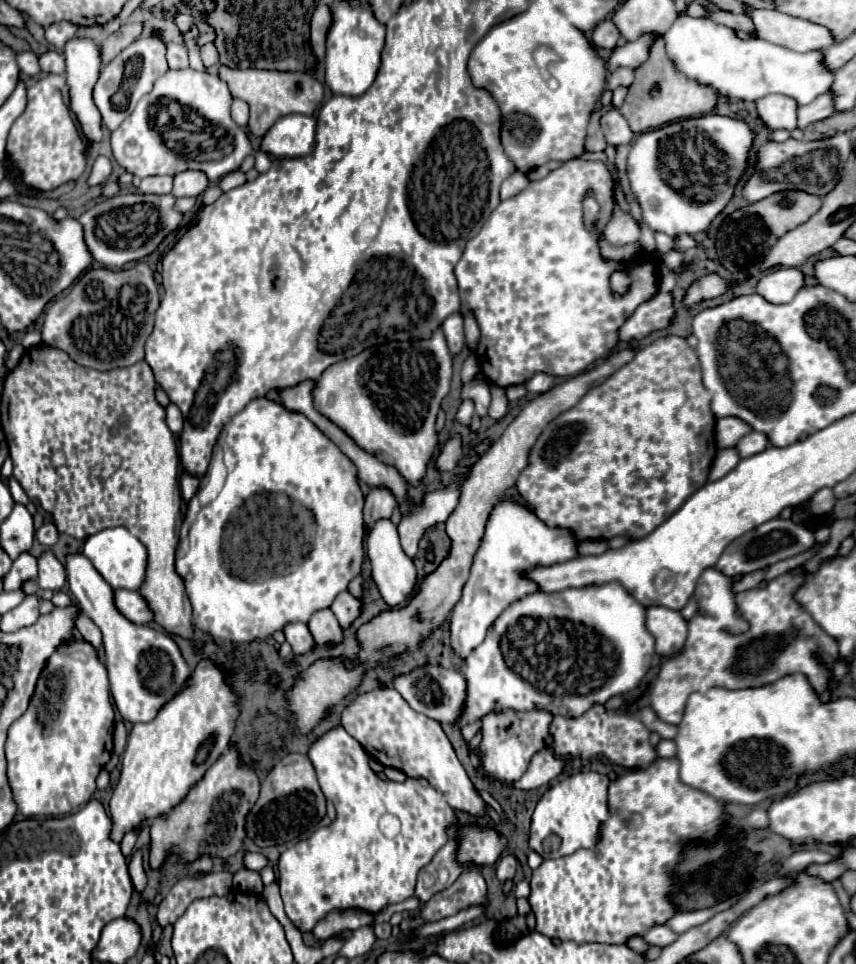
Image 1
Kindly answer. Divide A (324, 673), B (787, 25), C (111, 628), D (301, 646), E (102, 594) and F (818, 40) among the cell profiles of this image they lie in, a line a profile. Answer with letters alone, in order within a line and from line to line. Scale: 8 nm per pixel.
A
B F
C E
D

